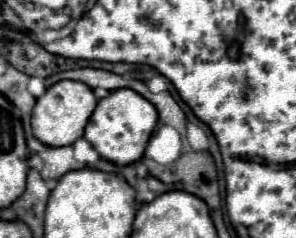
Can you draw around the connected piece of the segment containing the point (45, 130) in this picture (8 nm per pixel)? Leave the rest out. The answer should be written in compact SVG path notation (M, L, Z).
M60 80L46 90L44 96L36 100L32 112L32 132L46 146L70 146L82 138L86 122L96 108L96 96L84 82Z

